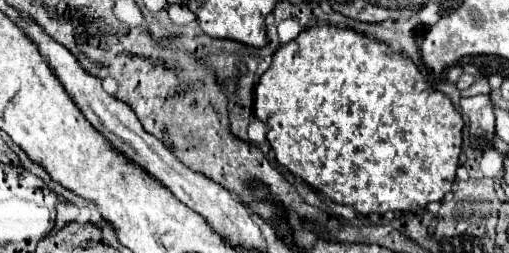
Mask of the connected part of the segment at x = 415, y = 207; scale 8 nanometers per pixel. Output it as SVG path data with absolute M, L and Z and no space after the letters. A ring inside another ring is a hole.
M313 26L305 32L301 32L295 40L281 44L277 52L273 54L273 62L269 70L261 74L261 78L255 84L255 98L257 104L253 106L253 112L259 120L269 124L267 140L271 144L271 150L275 152L275 158L279 164L283 164L291 174L299 176L307 184L311 184L319 194L327 196L329 200L337 204L351 206L359 214L385 214L385 212L421 212L429 202L439 202L445 198L447 192L451 192L451 184L455 180L455 170L459 166L459 154L461 154L461 130L463 130L463 118L453 108L451 100L443 92L435 92L433 86L423 78L419 68L401 54L393 52L391 46L385 42L369 40L367 36L361 36L349 28L339 30L333 26Z

